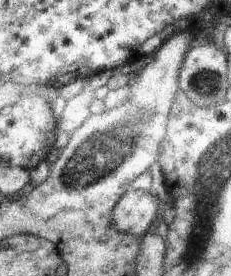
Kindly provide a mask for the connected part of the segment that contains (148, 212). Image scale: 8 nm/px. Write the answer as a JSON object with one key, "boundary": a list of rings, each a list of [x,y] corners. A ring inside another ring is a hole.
{"boundary":[[[130,190],[115,206],[113,229],[137,239],[156,224],[160,211],[156,197],[141,190]]]}

